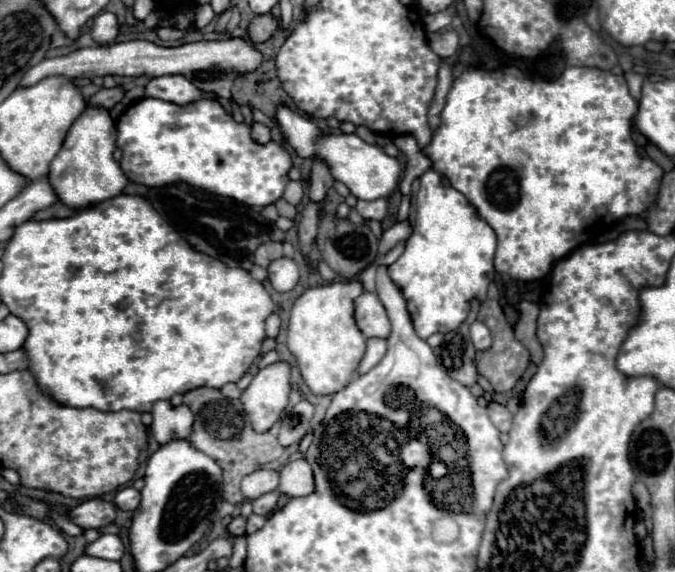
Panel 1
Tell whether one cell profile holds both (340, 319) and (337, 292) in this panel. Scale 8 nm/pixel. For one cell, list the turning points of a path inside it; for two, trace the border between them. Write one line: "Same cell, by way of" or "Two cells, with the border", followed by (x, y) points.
Same cell, by way of (339, 310)

